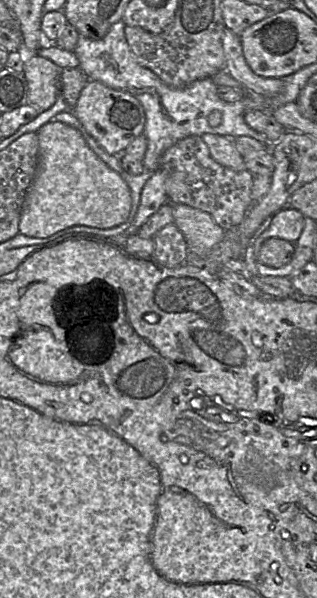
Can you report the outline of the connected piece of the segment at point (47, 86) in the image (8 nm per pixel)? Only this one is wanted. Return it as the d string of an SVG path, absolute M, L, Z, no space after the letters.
M37 53L26 54L23 72L28 85L28 104L43 112L51 108L59 96L61 68Z

